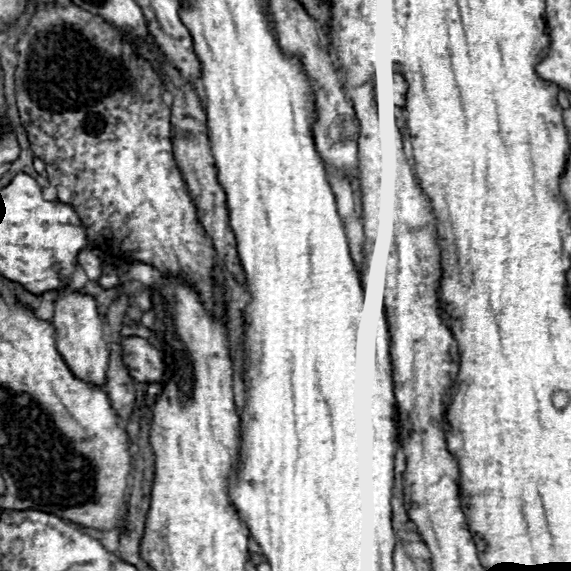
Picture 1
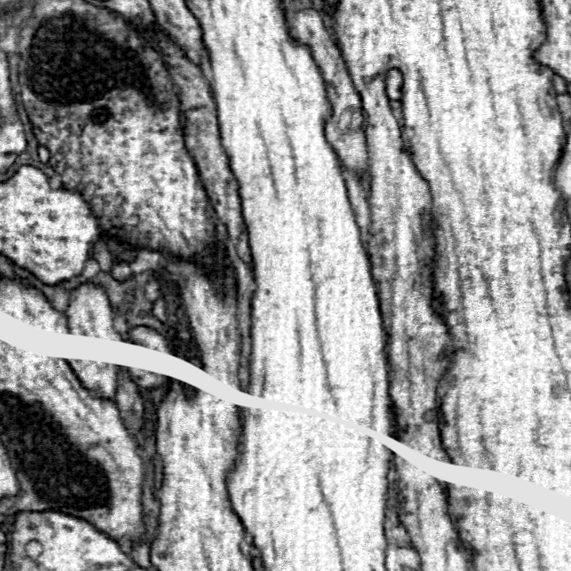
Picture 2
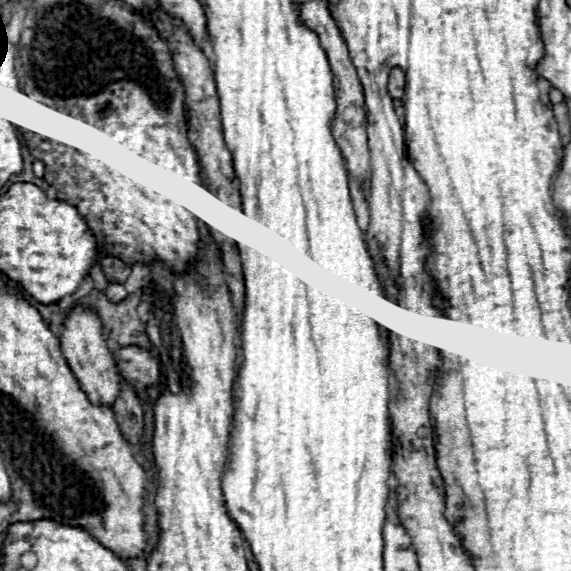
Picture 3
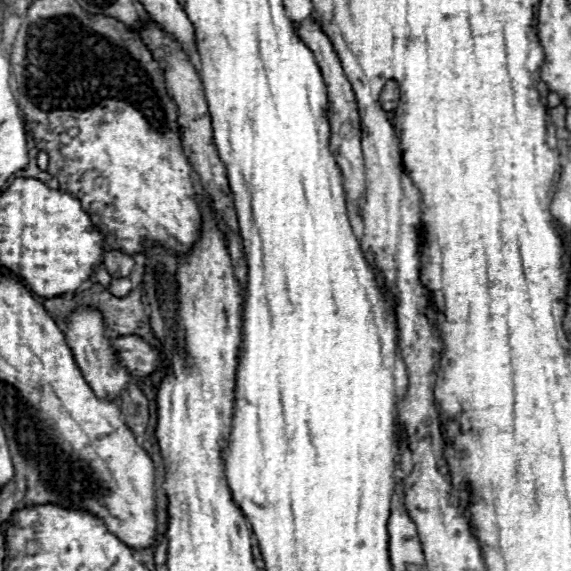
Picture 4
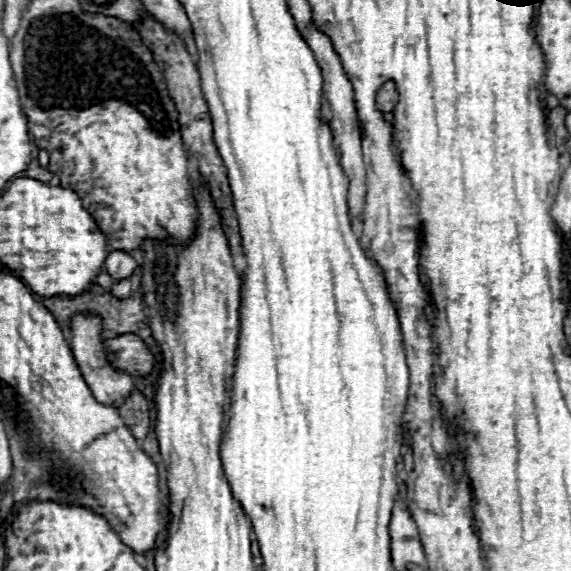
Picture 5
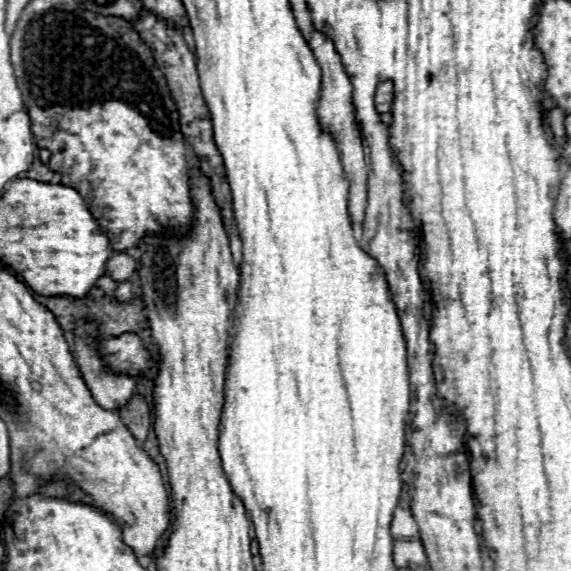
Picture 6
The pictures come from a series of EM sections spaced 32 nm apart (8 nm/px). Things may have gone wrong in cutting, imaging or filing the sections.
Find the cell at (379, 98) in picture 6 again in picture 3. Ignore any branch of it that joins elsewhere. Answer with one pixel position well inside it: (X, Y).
(395, 89)

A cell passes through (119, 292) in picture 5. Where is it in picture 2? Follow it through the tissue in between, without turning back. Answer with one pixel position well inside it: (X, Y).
(122, 272)

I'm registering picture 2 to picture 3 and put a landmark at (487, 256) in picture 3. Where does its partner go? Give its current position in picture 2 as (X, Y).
(487, 255)

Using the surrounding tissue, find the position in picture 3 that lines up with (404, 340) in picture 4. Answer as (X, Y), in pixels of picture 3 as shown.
(400, 350)

